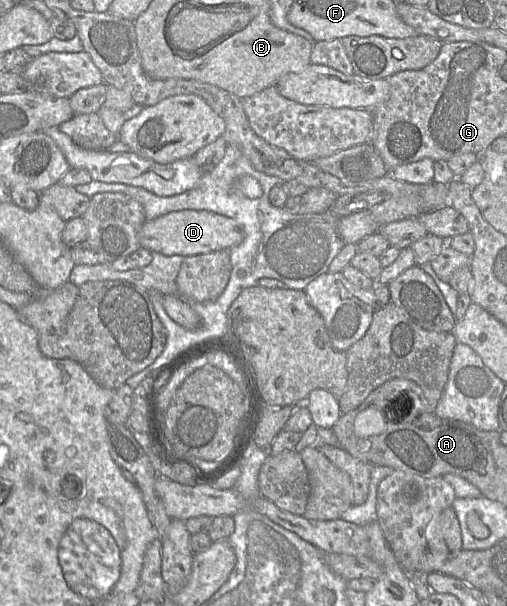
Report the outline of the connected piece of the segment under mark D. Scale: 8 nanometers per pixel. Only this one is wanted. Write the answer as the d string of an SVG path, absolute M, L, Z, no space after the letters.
M181 210L170 212L154 220L147 220L139 233L140 245L151 252L166 256L183 257L207 254L240 245L245 231L235 219L207 210Z

